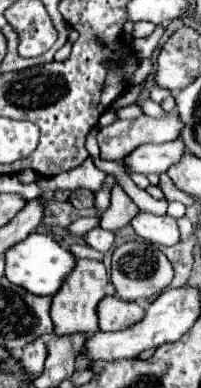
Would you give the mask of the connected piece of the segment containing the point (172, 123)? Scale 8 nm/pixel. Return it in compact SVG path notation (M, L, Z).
M167 113L167 117L147 117L141 115L129 121L115 121L97 131L101 159L121 161L135 147L143 143L167 143L181 137L183 121L177 113Z

